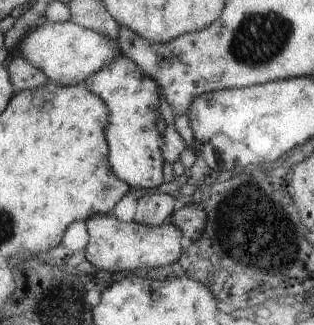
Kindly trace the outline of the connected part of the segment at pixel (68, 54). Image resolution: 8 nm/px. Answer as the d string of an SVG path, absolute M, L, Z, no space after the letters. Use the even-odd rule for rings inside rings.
M42 20L39 26L21 39L18 47L19 53L33 67L40 69L53 83L62 86L83 83L92 73L122 55L117 41L71 21L51 23Z

